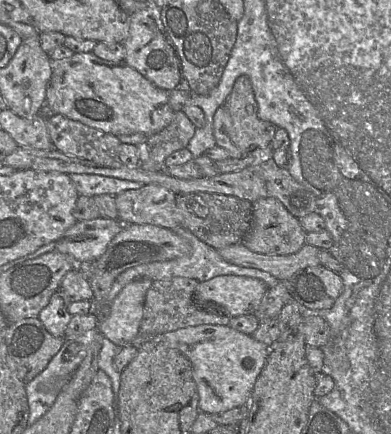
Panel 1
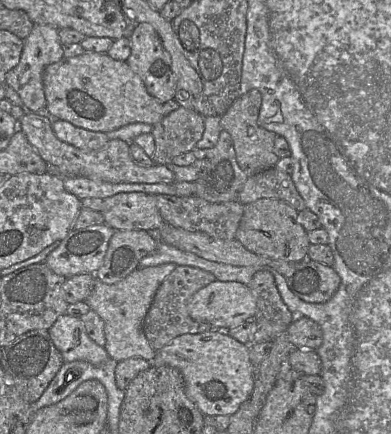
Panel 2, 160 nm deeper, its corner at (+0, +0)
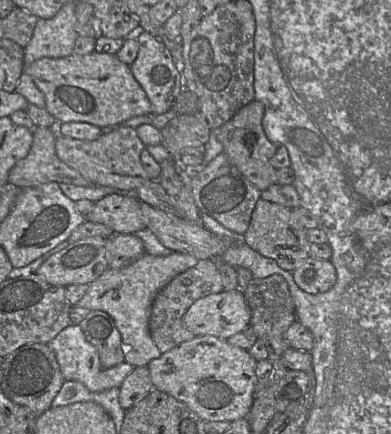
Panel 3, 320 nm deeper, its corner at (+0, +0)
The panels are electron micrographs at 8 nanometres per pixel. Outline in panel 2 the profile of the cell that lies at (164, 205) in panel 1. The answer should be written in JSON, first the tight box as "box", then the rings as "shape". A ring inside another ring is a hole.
{"box":[103,192,165,230],"shape":[[[121,192],[103,201],[104,223],[114,230],[157,230],[165,223],[155,195]]]}

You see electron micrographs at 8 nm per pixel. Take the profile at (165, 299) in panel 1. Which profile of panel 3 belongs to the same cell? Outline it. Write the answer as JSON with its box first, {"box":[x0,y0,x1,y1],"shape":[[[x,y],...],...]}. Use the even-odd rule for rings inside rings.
{"box":[149,260,223,353],"shape":[[[199,260],[198,263],[173,278],[154,298],[149,318],[151,338],[161,353],[168,352],[182,342],[195,337],[183,324],[183,315],[200,298],[223,291],[222,277],[213,260]]]}

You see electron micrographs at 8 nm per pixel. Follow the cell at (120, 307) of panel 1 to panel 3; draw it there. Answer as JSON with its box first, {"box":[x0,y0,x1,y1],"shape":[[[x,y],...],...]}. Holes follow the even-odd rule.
{"box":[76,252,198,367],"shape":[[[172,252],[167,256],[144,253],[125,268],[105,270],[99,278],[88,284],[86,294],[76,306],[107,313],[120,332],[125,347],[124,362],[133,367],[147,366],[150,361],[158,359],[162,354],[153,342],[149,331],[149,318],[154,298],[173,278],[194,267],[198,261],[192,255],[179,252]]]}

